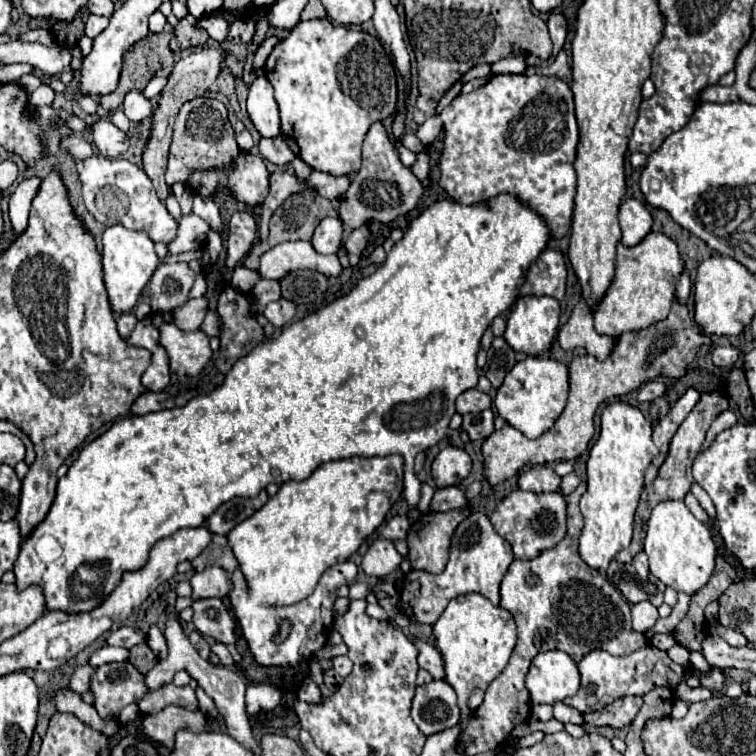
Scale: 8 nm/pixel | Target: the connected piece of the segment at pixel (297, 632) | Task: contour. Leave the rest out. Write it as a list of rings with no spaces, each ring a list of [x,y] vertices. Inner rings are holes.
[[[344,561],[344,563],[336,563],[330,569],[324,571],[324,575],[320,577],[316,589],[312,595],[308,595],[304,601],[298,601],[294,605],[284,605],[284,607],[268,607],[268,605],[258,605],[256,601],[250,599],[248,595],[248,585],[246,579],[242,575],[240,569],[236,569],[232,573],[232,581],[234,581],[234,589],[230,591],[230,601],[234,607],[234,615],[242,627],[242,633],[248,641],[248,647],[256,659],[258,665],[270,667],[270,665],[296,665],[300,661],[300,649],[306,641],[308,629],[312,627],[316,613],[320,613],[320,607],[324,605],[334,605],[336,601],[336,591],[340,585],[352,583],[356,579],[356,565],[352,561]]]

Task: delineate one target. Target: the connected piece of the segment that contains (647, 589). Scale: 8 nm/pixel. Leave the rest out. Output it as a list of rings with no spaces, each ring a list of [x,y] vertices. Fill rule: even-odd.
[[[644,555],[634,557],[632,563],[612,561],[606,571],[610,583],[622,591],[630,603],[650,601],[654,607],[662,605],[662,595],[666,585],[654,577],[644,561]]]

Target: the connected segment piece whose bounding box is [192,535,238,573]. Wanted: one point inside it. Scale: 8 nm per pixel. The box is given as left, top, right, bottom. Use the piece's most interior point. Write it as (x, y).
(218, 553)

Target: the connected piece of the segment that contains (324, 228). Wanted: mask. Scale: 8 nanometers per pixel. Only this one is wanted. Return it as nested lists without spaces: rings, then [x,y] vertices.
[[[332,217],[322,219],[314,231],[312,245],[318,253],[324,253],[324,255],[338,253],[338,249],[342,245],[342,221],[332,219]]]

